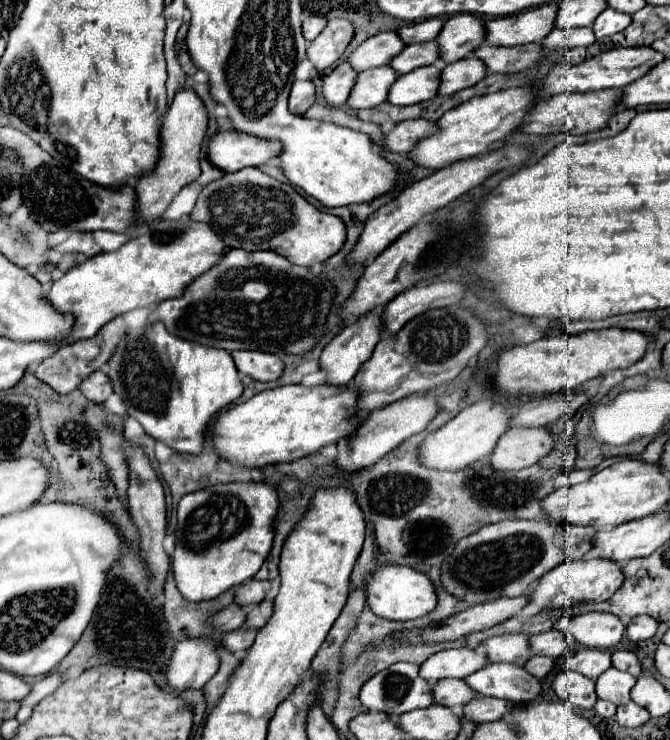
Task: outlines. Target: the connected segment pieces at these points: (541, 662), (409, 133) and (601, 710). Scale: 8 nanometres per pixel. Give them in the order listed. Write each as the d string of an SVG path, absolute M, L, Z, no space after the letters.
M533 656L529 658L529 662L525 664L525 670L529 670L533 676L537 678L545 678L551 668L555 666L555 660L553 658L547 658L547 656Z
M405 120L397 124L387 136L385 146L391 152L411 152L415 144L419 144L423 138L429 138L437 132L437 124L431 120Z
M597 700L595 712L597 712L599 716L603 716L603 718L613 718L615 712L617 712L617 706L615 706L615 704L609 704L609 702L605 702L605 700Z

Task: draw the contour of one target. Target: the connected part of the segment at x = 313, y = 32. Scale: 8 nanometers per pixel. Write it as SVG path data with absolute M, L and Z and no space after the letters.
M309 16L303 20L303 36L307 40L315 40L315 36L321 34L321 30L325 28L327 20L325 18L319 18L319 16Z

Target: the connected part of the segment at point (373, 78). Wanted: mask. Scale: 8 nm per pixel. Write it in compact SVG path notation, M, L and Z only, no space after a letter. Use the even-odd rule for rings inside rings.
M379 66L379 68L361 72L347 104L355 110L361 110L361 108L373 108L385 102L389 88L397 78L399 74L391 66Z

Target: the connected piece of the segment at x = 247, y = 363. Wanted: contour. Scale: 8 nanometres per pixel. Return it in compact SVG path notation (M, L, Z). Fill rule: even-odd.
M237 350L231 356L235 360L237 370L247 374L247 376L251 376L257 382L273 382L273 380L283 376L285 364L277 354Z

